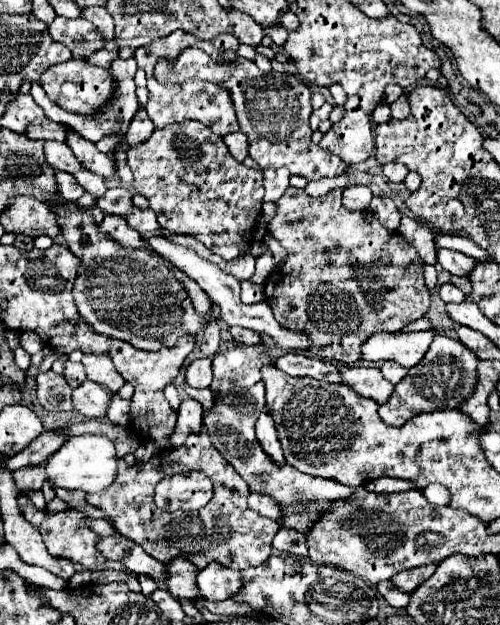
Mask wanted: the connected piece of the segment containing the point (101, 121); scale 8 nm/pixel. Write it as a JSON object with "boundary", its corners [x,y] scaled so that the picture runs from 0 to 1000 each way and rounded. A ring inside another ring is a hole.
{"boundary":[[[262,91],[262,94],[254,94],[254,98],[246,98],[246,94],[230,94],[226,101],[222,101],[222,123],[226,123],[226,130],[230,130],[230,142],[226,142],[226,152],[222,152],[222,158],[218,158],[218,165],[210,165],[206,171],[198,171],[186,184],[154,184],[154,181],[134,181],[134,178],[126,178],[122,171],[114,171],[114,168],[106,168],[98,158],[94,158],[94,152],[90,152],[90,146],[82,142],[82,133],[78,130],[70,130],[70,133],[62,133],[62,155],[78,165],[78,171],[94,181],[94,187],[102,190],[102,194],[114,194],[114,197],[130,197],[130,200],[138,200],[138,203],[146,203],[146,210],[158,210],[170,222],[178,222],[178,226],[186,226],[186,229],[194,229],[202,219],[210,219],[214,213],[226,213],[226,210],[254,210],[254,200],[262,197],[262,190],[266,190],[266,184],[270,184],[270,178],[278,174],[278,165],[274,165],[274,152],[270,152],[270,130],[266,130],[266,123],[270,123],[270,114],[274,114],[274,101],[270,101],[270,94]]]}

